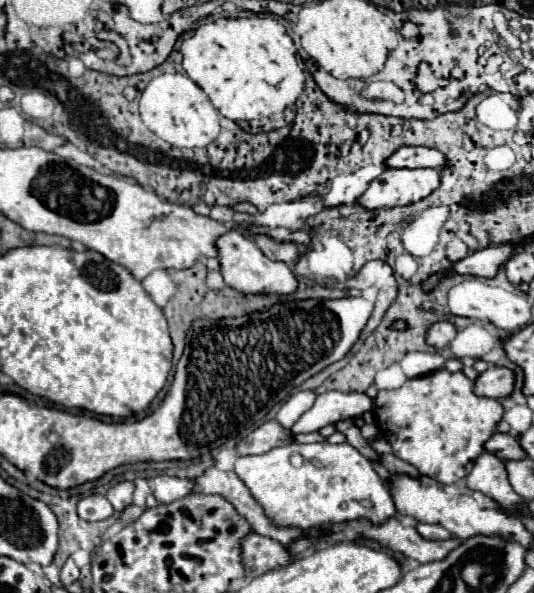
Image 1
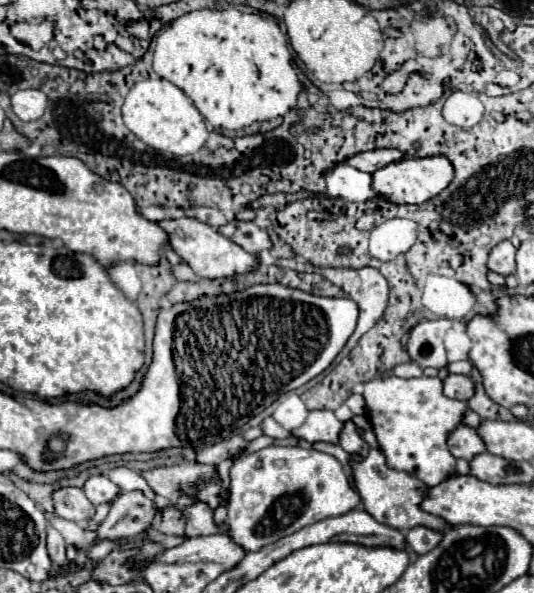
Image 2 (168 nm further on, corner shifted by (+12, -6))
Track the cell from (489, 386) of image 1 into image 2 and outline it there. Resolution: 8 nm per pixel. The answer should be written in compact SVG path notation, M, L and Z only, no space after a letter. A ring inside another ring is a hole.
M448 375L444 381L444 395L458 401L468 401L474 395L474 383L466 375Z

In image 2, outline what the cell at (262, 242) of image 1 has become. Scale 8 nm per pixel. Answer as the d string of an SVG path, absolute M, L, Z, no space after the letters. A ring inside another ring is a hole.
M232 219L226 225L218 227L218 233L222 233L224 237L228 237L230 241L234 241L236 245L240 245L244 251L248 251L252 255L256 251L272 247L268 233L264 229L260 229L258 225L254 225L252 221L246 223L246 221Z

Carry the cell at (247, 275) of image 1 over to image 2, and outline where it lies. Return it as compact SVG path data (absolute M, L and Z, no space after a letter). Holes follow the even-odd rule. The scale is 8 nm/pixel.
M190 217L164 219L164 221L158 221L158 225L168 233L170 247L184 259L186 265L192 267L192 271L198 277L208 277L208 279L232 277L238 273L248 273L256 267L254 255L246 253L244 249L240 249L240 245L228 241L228 237L220 235L214 227L210 227L198 219L190 219Z

